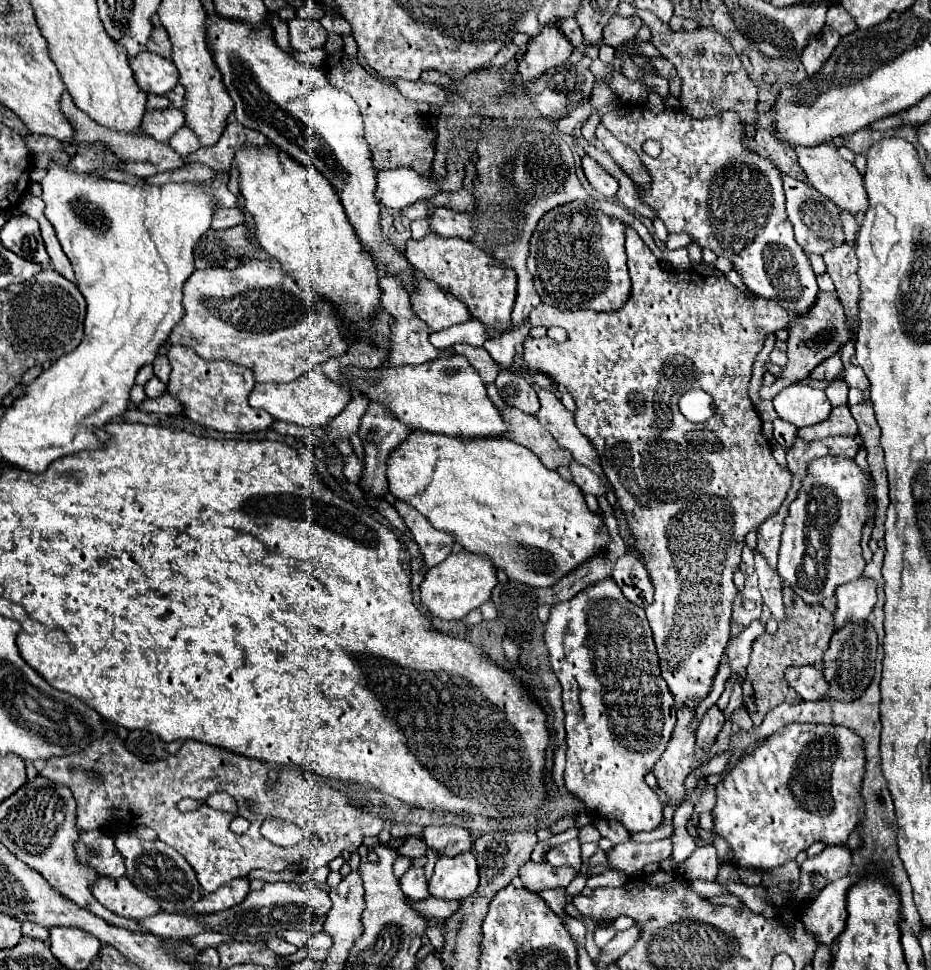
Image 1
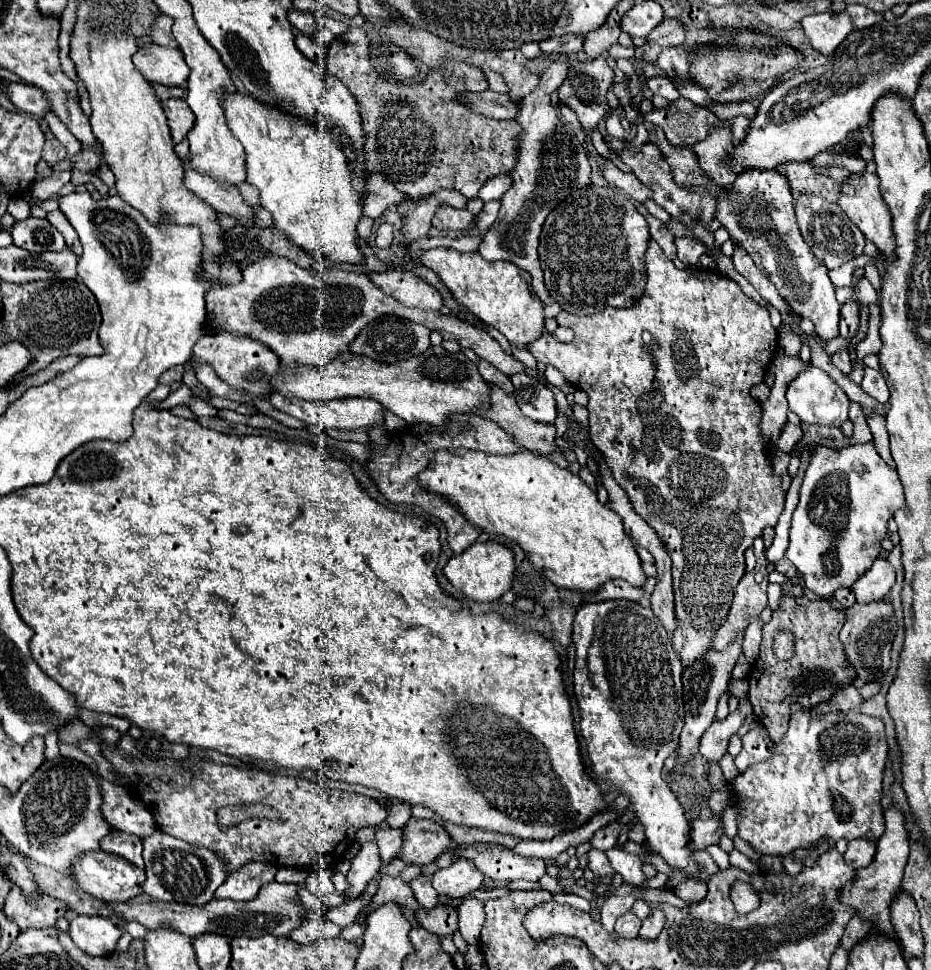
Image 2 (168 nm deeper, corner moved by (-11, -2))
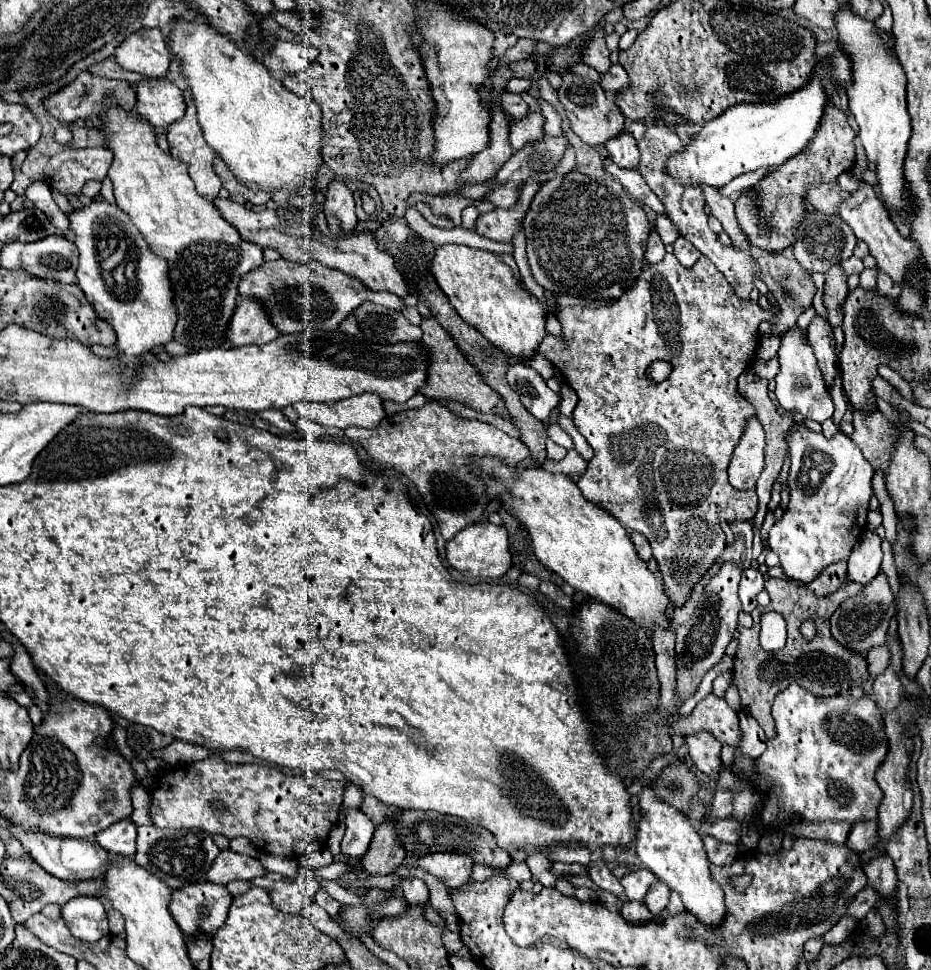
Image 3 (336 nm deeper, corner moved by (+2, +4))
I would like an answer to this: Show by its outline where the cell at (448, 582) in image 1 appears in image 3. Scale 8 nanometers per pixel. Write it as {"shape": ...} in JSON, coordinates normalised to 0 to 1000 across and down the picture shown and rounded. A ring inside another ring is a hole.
{"shape":[[[508,539],[504,541],[499,547],[491,549],[491,554],[487,554],[484,558],[480,558],[480,580],[506,595],[506,597],[536,597],[540,595],[547,585],[549,585],[549,570],[547,570],[547,556],[545,556],[545,547],[542,543],[534,543],[530,539]]]}

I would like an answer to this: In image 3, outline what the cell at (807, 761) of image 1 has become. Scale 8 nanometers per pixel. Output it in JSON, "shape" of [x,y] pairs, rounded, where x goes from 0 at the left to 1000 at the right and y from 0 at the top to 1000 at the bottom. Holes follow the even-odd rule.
{"shape":[[[856,704],[847,706],[841,714],[832,719],[830,725],[830,741],[835,758],[824,764],[824,774],[813,780],[813,805],[820,824],[826,824],[826,809],[832,815],[835,830],[830,826],[822,830],[817,840],[817,851],[824,855],[841,848],[843,842],[858,842],[865,846],[882,848],[882,846],[914,846],[914,851],[925,846],[942,844],[942,832],[946,826],[946,813],[940,805],[940,795],[953,776],[951,747],[946,733],[933,719],[925,719],[918,723],[916,719],[875,719],[865,712]]]}

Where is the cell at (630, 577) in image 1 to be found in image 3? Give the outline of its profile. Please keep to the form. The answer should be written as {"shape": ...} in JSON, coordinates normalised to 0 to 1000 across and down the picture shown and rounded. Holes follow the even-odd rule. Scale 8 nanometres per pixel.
{"shape":[[[673,547],[673,549],[676,549],[676,554],[678,554],[678,558],[680,558],[686,574],[689,574],[691,578],[697,578],[697,576],[699,576],[699,562],[697,562],[697,558],[695,558],[689,549],[684,549],[684,547]]]}

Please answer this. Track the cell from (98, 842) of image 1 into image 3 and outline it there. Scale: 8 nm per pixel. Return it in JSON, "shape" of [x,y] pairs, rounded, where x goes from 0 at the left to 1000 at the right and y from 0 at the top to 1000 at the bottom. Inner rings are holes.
{"shape":[[[130,844],[115,853],[113,857],[104,859],[104,869],[115,875],[121,881],[130,884],[143,884],[145,881],[145,863],[147,863],[147,851],[141,844]]]}

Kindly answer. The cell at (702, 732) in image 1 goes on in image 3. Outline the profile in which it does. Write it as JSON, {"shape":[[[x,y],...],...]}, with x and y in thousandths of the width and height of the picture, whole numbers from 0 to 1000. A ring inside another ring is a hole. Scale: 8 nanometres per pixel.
{"shape":[[[744,756],[744,758],[738,758],[736,764],[740,768],[740,778],[747,791],[766,803],[772,803],[774,766],[762,756]]]}

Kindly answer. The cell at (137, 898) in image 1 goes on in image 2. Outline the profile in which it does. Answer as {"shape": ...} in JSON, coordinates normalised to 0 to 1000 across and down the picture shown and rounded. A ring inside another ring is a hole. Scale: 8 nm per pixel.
{"shape":[[[95,877],[86,884],[79,886],[77,894],[75,894],[79,908],[99,925],[116,929],[116,931],[127,931],[127,929],[140,929],[142,925],[153,921],[153,910],[157,906],[155,896],[144,894],[142,890],[137,890],[135,886],[131,886],[129,881],[122,879],[114,879],[114,877]]]}

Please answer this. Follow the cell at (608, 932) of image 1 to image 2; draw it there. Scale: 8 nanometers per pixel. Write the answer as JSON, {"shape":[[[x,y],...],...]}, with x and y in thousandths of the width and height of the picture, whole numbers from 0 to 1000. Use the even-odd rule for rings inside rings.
{"shape":[[[675,939],[675,941],[664,945],[664,949],[662,949],[662,962],[668,964],[668,966],[685,966],[687,954],[690,954],[690,949],[679,939]]]}

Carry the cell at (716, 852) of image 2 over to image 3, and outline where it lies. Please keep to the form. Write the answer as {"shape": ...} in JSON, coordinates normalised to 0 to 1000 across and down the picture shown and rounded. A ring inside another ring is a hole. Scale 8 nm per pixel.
{"shape":[[[755,861],[755,869],[757,869],[757,877],[762,881],[762,890],[764,892],[785,892],[794,881],[792,871],[774,869],[768,863]]]}

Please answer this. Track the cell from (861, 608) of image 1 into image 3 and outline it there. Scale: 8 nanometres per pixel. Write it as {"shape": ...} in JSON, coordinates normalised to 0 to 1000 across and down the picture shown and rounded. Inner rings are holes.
{"shape":[[[929,547],[914,568],[910,597],[923,603],[931,603],[946,589],[946,556],[942,549]]]}

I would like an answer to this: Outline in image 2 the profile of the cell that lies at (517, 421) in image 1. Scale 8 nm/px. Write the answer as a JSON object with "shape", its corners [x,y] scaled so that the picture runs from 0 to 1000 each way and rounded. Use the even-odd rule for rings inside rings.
{"shape":[[[526,397],[526,420],[520,424],[513,424],[511,428],[524,430],[528,434],[533,434],[537,440],[541,440],[544,444],[548,444],[556,457],[574,467],[580,469],[589,469],[593,465],[597,465],[597,440],[595,438],[584,438],[578,434],[571,434],[569,430],[565,430],[552,407],[541,405],[535,397]]]}

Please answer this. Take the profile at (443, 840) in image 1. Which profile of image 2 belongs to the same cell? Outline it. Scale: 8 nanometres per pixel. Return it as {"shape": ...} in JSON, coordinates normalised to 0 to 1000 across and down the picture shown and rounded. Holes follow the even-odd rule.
{"shape":[[[445,844],[434,851],[434,869],[427,879],[427,886],[443,892],[460,892],[468,884],[477,879],[477,875],[485,869],[481,859],[466,846]]]}

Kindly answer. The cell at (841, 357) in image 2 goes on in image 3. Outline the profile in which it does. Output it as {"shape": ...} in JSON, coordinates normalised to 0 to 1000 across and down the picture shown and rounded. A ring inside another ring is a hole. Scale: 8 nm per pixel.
{"shape":[[[895,275],[886,281],[886,304],[884,304],[884,310],[886,310],[886,316],[888,316],[888,331],[890,335],[897,339],[897,337],[903,337],[903,314],[908,312],[908,306],[912,302],[910,298],[910,286],[905,284],[903,275]]]}

